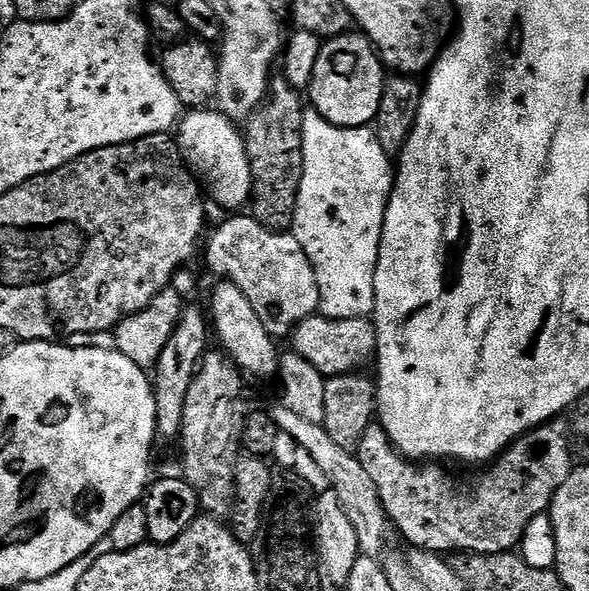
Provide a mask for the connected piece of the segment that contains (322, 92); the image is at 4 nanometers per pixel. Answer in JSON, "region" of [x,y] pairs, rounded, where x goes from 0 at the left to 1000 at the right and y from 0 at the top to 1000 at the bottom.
{"region":[[[591,51],[547,73],[521,162],[528,176],[531,168],[530,181],[555,206],[577,217],[616,217],[640,201],[655,134],[657,117],[633,69],[611,52]]]}

